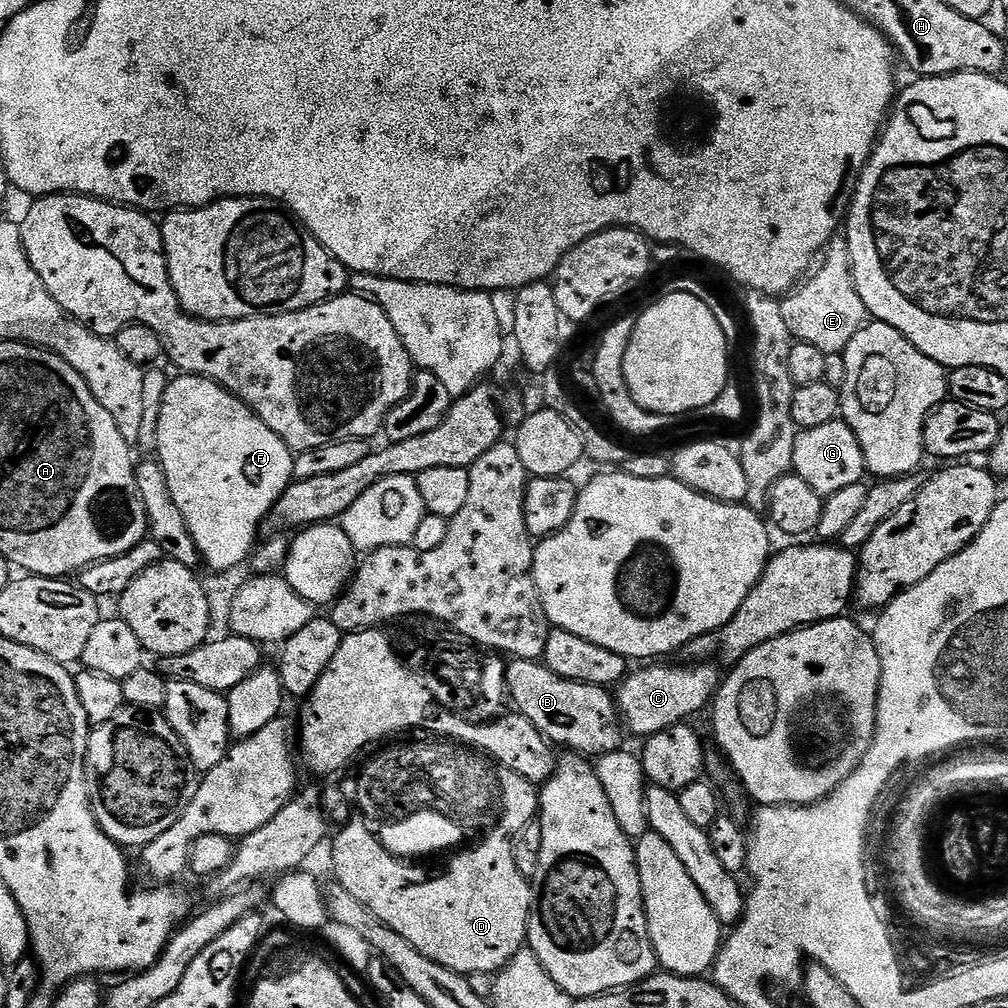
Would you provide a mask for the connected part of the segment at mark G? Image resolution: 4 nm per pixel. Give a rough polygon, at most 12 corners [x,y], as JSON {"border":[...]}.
{"border":[[840,418],[797,431],[791,471],[827,498],[865,479]]}

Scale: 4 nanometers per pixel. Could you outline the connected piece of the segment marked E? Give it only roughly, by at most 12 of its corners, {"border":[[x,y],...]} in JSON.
{"border":[[847,235],[780,300],[793,341],[843,353],[870,317]]}

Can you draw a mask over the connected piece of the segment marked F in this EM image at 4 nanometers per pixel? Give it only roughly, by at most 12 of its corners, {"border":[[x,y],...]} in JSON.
{"border":[[169,379],[155,455],[200,559],[251,557],[292,449],[232,392]]}

